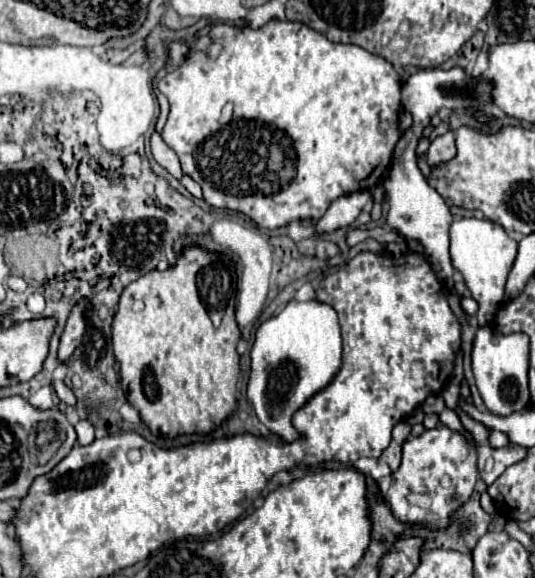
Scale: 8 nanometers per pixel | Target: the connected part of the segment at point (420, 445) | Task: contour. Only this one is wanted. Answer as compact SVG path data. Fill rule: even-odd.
M448 427L426 429L402 445L402 463L384 499L400 523L424 525L434 531L446 529L452 523L452 513L470 499L476 479L476 449L470 447L466 437Z

